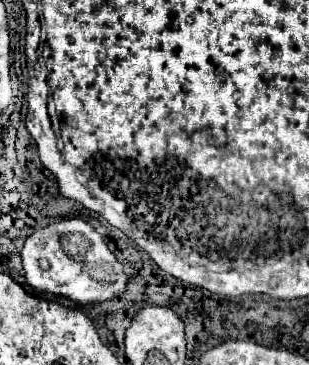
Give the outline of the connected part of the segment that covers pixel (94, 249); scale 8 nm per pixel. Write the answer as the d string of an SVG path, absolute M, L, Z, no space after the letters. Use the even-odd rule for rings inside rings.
M65 218L61 222L35 230L25 240L21 258L29 286L33 286L39 292L67 296L77 304L117 298L127 286L123 266L107 248L103 236L89 222L79 218Z

